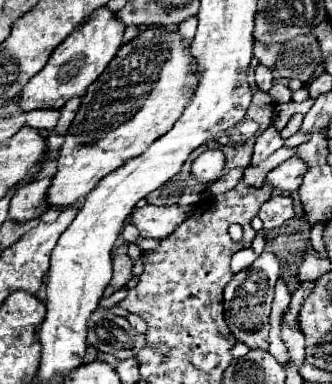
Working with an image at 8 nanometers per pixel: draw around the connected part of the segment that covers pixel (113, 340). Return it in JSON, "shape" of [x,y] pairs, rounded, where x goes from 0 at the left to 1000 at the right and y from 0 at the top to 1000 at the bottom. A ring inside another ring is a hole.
{"shape":[[[292,797],[262,839],[262,891],[292,917],[328,917],[377,938],[401,932],[437,901],[437,875],[407,865],[377,828]]]}

